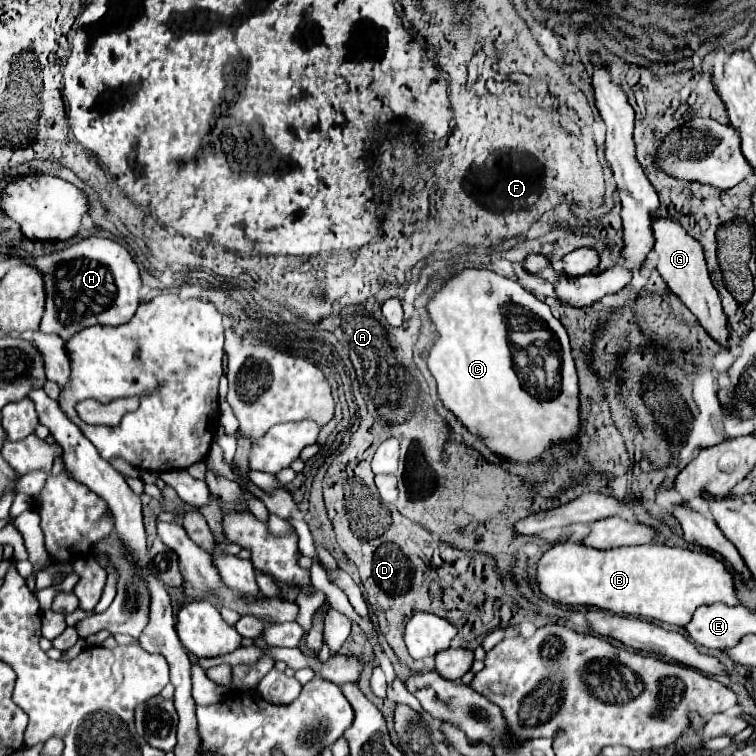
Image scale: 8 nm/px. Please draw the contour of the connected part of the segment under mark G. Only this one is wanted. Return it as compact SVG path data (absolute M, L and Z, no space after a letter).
M660 214L654 216L654 252L658 254L658 272L668 284L668 288L690 308L694 316L698 316L700 324L706 328L706 332L722 346L728 348L728 332L726 332L726 316L722 314L720 306L720 296L716 288L712 286L710 274L706 270L706 260L702 254L702 246L698 240L694 240L686 228L674 220L674 218L664 218Z

